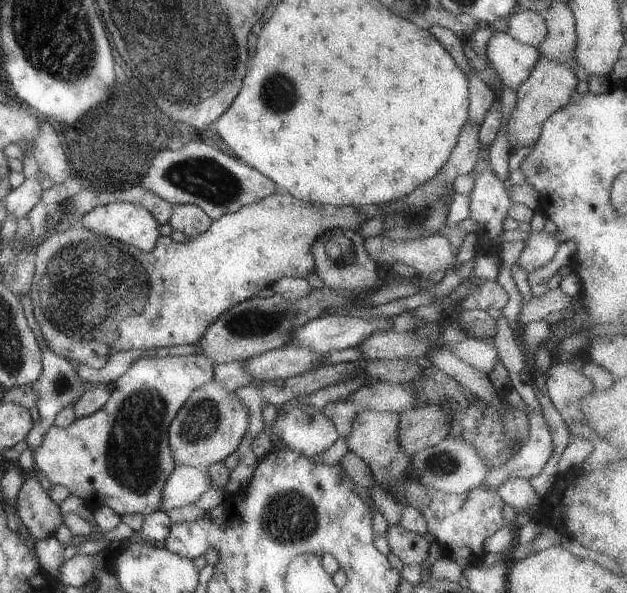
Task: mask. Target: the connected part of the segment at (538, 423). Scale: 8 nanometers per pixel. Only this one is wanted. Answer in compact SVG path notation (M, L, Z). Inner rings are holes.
M539 404L529 409L528 439L520 450L499 467L491 468L481 485L497 489L508 477L531 479L540 474L553 452L549 428L539 410Z

